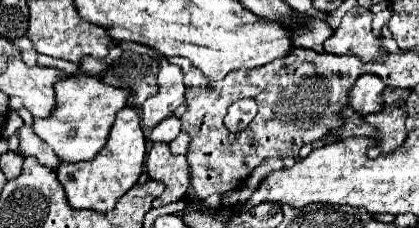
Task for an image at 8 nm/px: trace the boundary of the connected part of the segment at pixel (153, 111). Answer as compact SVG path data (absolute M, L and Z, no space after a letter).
M167 60L161 62L157 84L159 84L159 92L155 96L147 98L141 106L141 122L147 128L153 128L161 120L173 116L175 108L185 100L183 72L181 72L181 68L169 64Z

